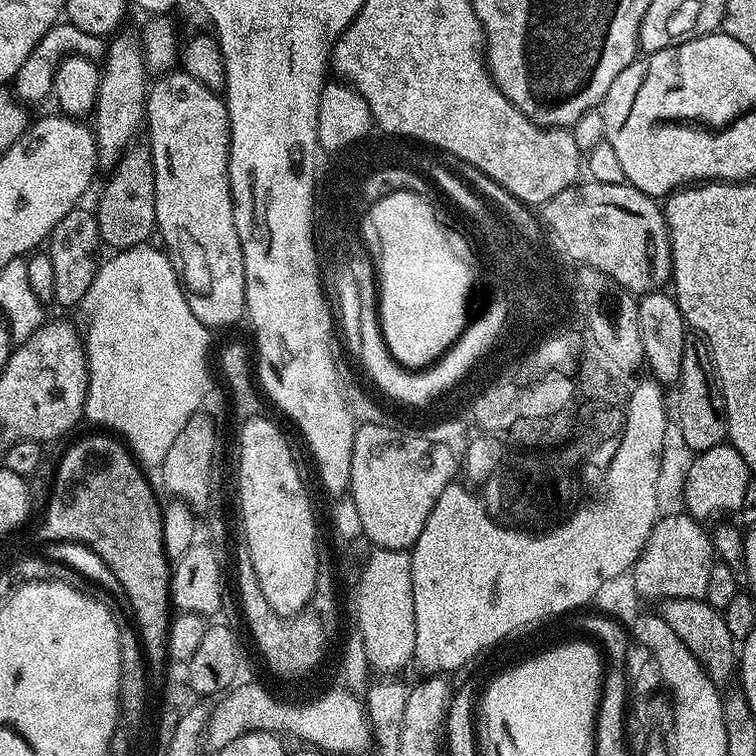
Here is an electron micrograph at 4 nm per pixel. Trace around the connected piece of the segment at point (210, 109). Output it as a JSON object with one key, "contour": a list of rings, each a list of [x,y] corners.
{"contour":[[[173,70],[161,75],[160,80],[151,85],[148,90],[148,111],[146,113],[146,130],[148,128],[147,143],[152,150],[154,162],[154,190],[156,191],[156,227],[159,236],[164,238],[163,247],[172,258],[172,264],[180,273],[180,283],[184,285],[186,302],[190,302],[190,310],[194,310],[194,316],[198,322],[202,322],[209,330],[216,328],[228,328],[231,324],[243,321],[246,316],[244,303],[246,302],[246,270],[242,258],[242,242],[238,242],[238,230],[234,226],[234,202],[230,190],[230,178],[228,177],[228,155],[230,154],[230,130],[228,129],[228,105],[225,97],[220,92],[210,90],[198,82],[198,78],[190,78],[183,70]]]}

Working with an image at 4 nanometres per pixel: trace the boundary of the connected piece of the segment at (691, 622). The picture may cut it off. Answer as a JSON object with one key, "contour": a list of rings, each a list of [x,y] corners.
{"contour":[[[670,599],[663,601],[660,608],[660,615],[670,630],[678,634],[682,642],[686,642],[686,650],[698,658],[710,682],[714,682],[718,689],[727,689],[738,676],[738,644],[726,627],[723,613],[704,599]]]}

